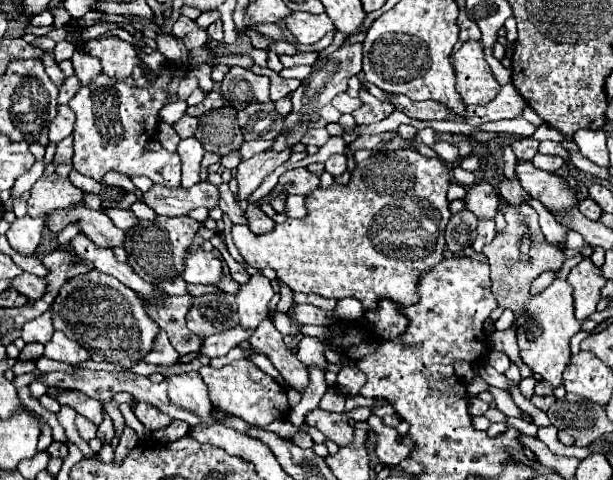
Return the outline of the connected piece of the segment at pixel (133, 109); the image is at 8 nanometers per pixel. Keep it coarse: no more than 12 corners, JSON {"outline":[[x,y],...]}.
{"outline":[[101,74],[71,98],[73,168],[181,186],[179,154],[145,150],[173,76]]}

